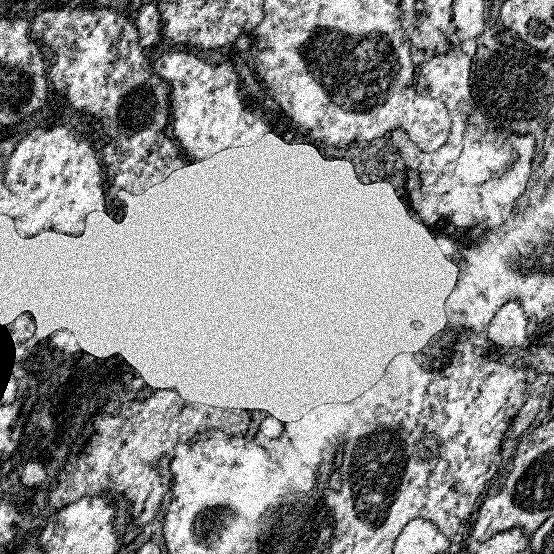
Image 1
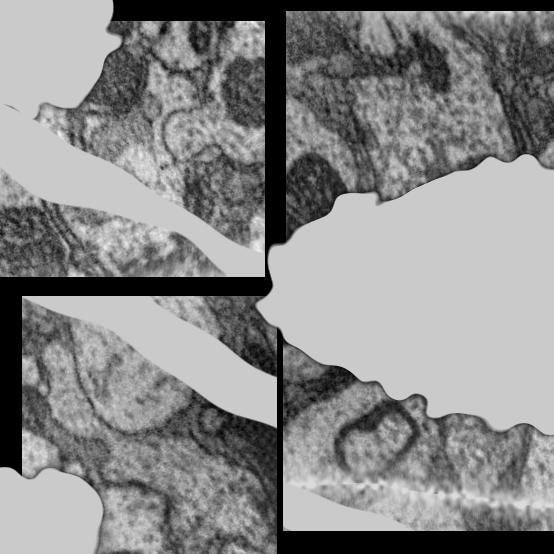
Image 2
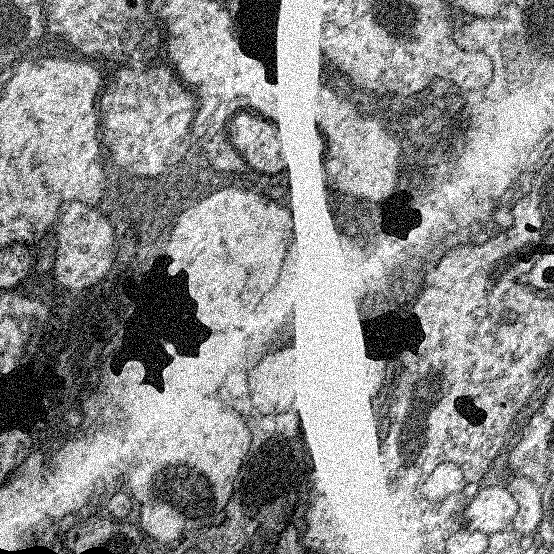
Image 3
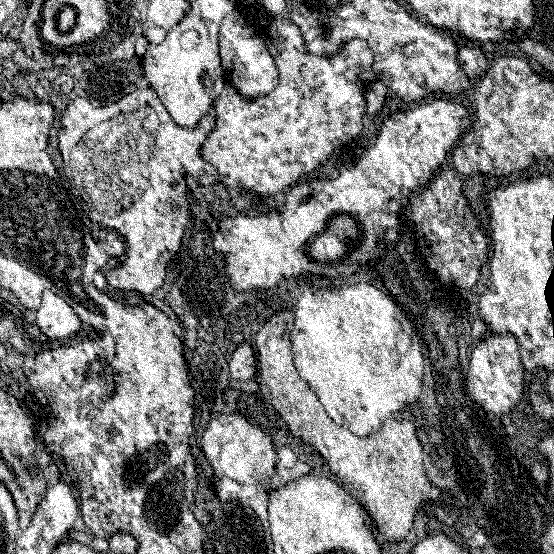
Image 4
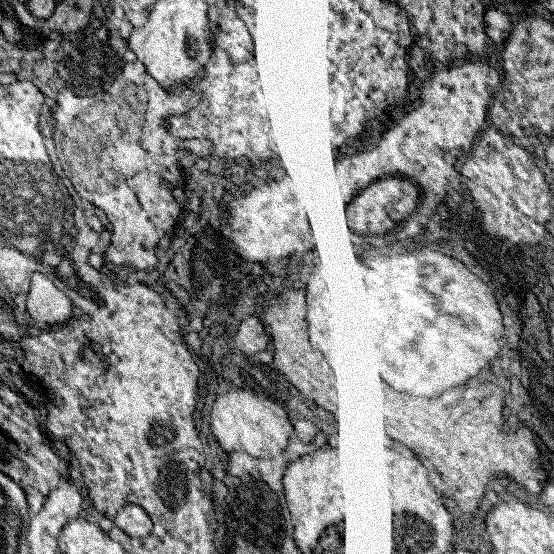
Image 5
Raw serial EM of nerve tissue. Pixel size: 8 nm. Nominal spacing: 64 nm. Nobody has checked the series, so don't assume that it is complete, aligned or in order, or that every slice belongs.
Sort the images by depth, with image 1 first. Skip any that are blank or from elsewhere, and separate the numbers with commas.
1, 2, 3, 5, 4

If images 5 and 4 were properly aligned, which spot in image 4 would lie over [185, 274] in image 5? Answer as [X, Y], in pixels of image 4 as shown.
[189, 297]

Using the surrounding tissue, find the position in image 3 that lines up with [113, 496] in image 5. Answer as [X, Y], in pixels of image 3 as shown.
[465, 462]

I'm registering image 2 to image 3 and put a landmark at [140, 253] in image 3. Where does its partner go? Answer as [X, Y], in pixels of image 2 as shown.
[238, 326]

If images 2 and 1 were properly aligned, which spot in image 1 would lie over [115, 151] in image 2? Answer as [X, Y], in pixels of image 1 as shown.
[501, 160]

